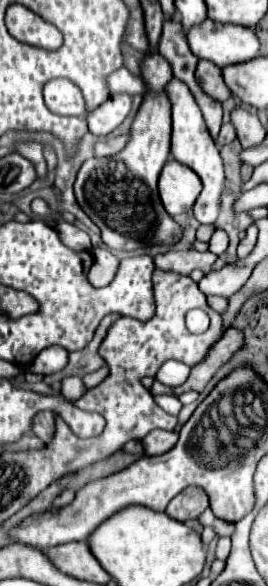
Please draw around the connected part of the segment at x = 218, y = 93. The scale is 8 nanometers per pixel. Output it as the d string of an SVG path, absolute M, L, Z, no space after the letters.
M200 61L198 63L198 83L200 87L212 95L218 101L226 101L228 97L232 97L232 91L226 87L224 79L222 79L222 69L216 67L210 61Z

